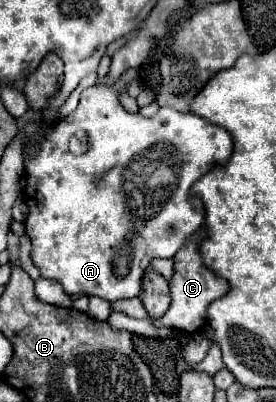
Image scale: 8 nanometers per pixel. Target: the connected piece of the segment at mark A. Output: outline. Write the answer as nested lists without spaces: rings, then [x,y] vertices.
[[[129,69],[127,73],[123,73],[119,77],[119,81],[113,87],[95,85],[95,87],[85,89],[81,93],[77,109],[67,119],[63,119],[55,129],[51,129],[45,135],[45,139],[39,145],[37,153],[33,153],[29,157],[29,161],[25,163],[27,189],[23,193],[23,199],[25,199],[25,203],[29,205],[29,211],[31,211],[29,217],[27,217],[27,221],[25,221],[25,231],[27,231],[27,237],[31,239],[31,261],[35,263],[35,267],[39,267],[41,277],[53,275],[53,279],[63,285],[63,291],[67,295],[75,295],[75,293],[95,295],[95,297],[101,297],[101,299],[111,301],[111,303],[119,301],[119,299],[137,297],[141,293],[141,281],[143,281],[145,269],[149,267],[149,261],[153,257],[161,257],[161,253],[167,253],[167,257],[173,257],[179,251],[179,247],[205,221],[205,207],[203,207],[201,199],[199,197],[191,197],[193,183],[197,179],[201,179],[205,173],[209,173],[211,169],[225,165],[229,161],[231,153],[233,153],[233,139],[231,139],[231,135],[223,127],[219,127],[215,123],[209,123],[207,119],[203,119],[203,117],[199,117],[195,113],[181,113],[181,111],[175,111],[175,109],[161,109],[151,119],[141,117],[139,113],[137,115],[127,113],[121,107],[121,103],[119,103],[119,91],[127,89],[127,85],[131,83],[131,79],[137,79],[137,75],[139,75],[137,69]]]

